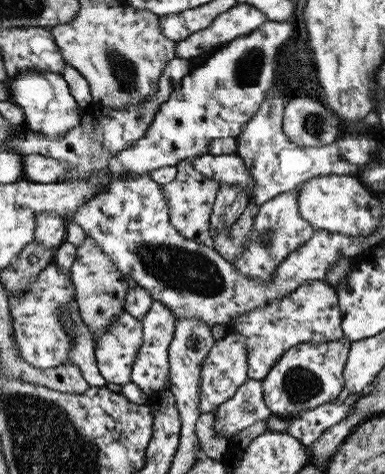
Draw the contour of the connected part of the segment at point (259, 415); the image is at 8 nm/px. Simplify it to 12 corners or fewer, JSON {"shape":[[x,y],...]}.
{"shape":[[250,378],[215,412],[215,433],[230,439],[273,413],[263,382]]}

